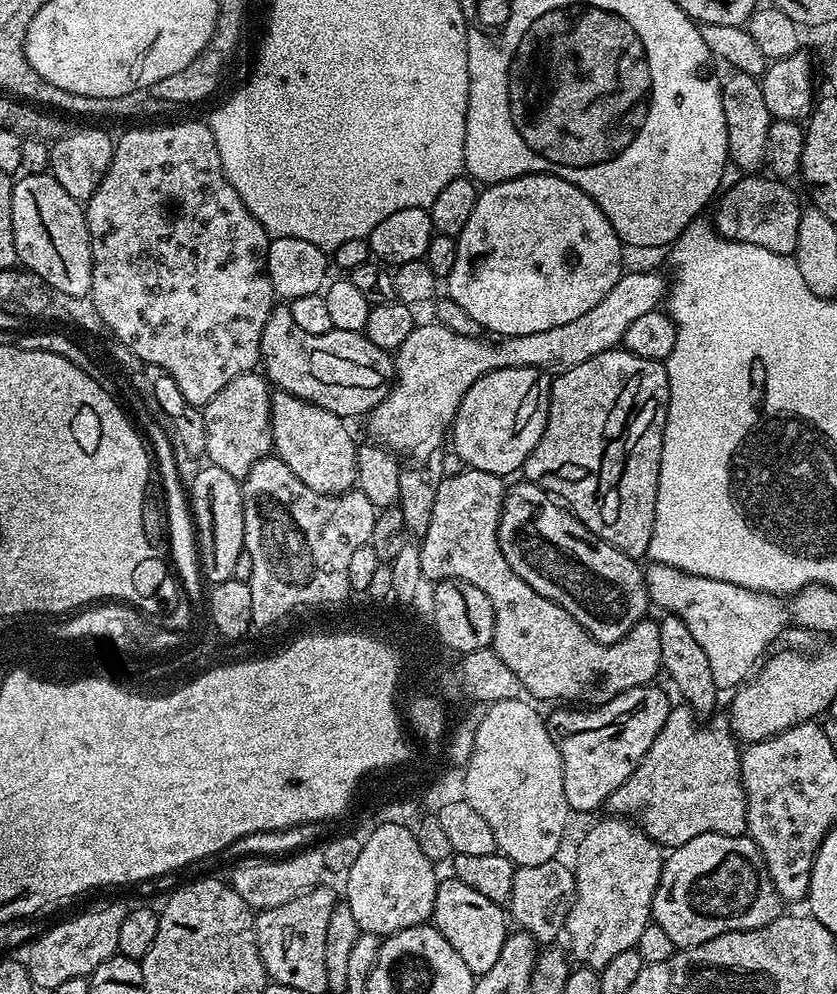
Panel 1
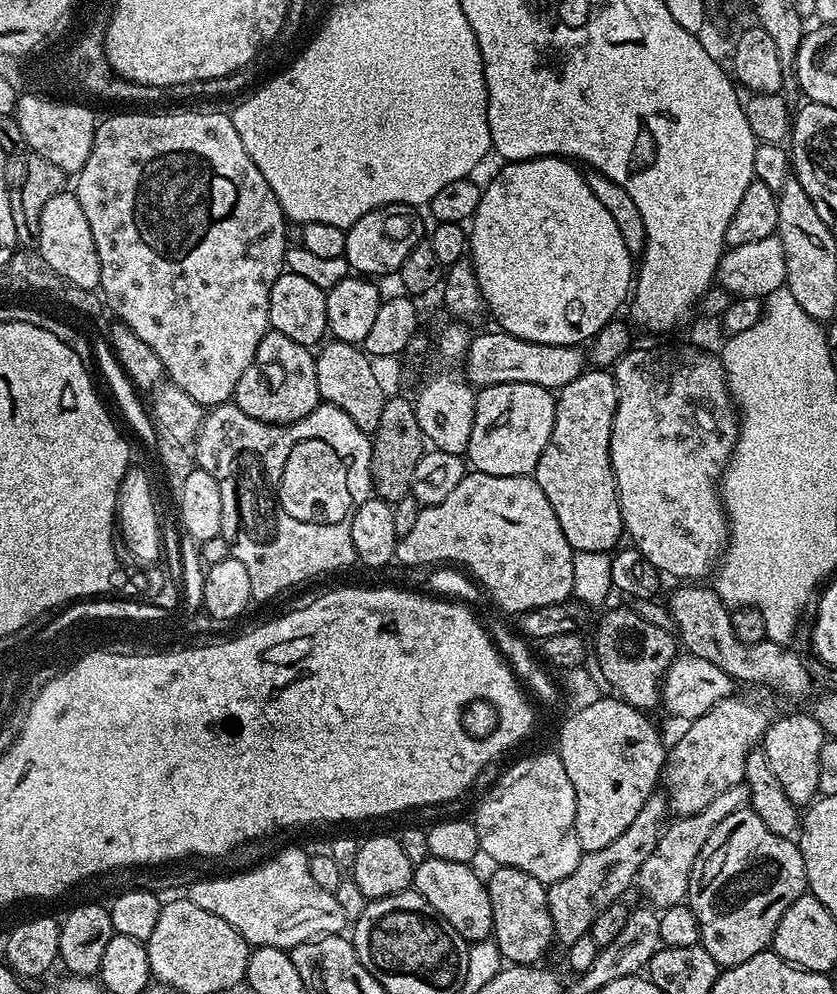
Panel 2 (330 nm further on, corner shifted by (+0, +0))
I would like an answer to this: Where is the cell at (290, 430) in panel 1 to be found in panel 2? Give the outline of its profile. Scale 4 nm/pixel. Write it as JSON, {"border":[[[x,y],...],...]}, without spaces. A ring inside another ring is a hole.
{"border":[[[269,331],[258,342],[258,350],[254,354],[254,362],[246,366],[246,374],[238,378],[234,403],[240,407],[250,418],[258,418],[267,424],[293,424],[296,420],[306,418],[322,403],[318,390],[318,379],[315,373],[316,356],[306,346],[286,338],[286,334]]]}

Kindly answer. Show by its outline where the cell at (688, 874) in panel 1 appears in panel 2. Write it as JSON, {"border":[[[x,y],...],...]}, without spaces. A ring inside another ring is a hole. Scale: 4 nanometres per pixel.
{"border":[[[751,806],[734,810],[730,818],[714,826],[714,834],[706,838],[706,846],[698,854],[688,887],[688,903],[698,918],[700,927],[699,946],[709,952],[710,958],[719,966],[731,966],[754,958],[771,945],[772,935],[786,910],[802,895],[805,895],[806,870],[802,862],[800,845],[795,839],[774,834],[758,818]]]}

